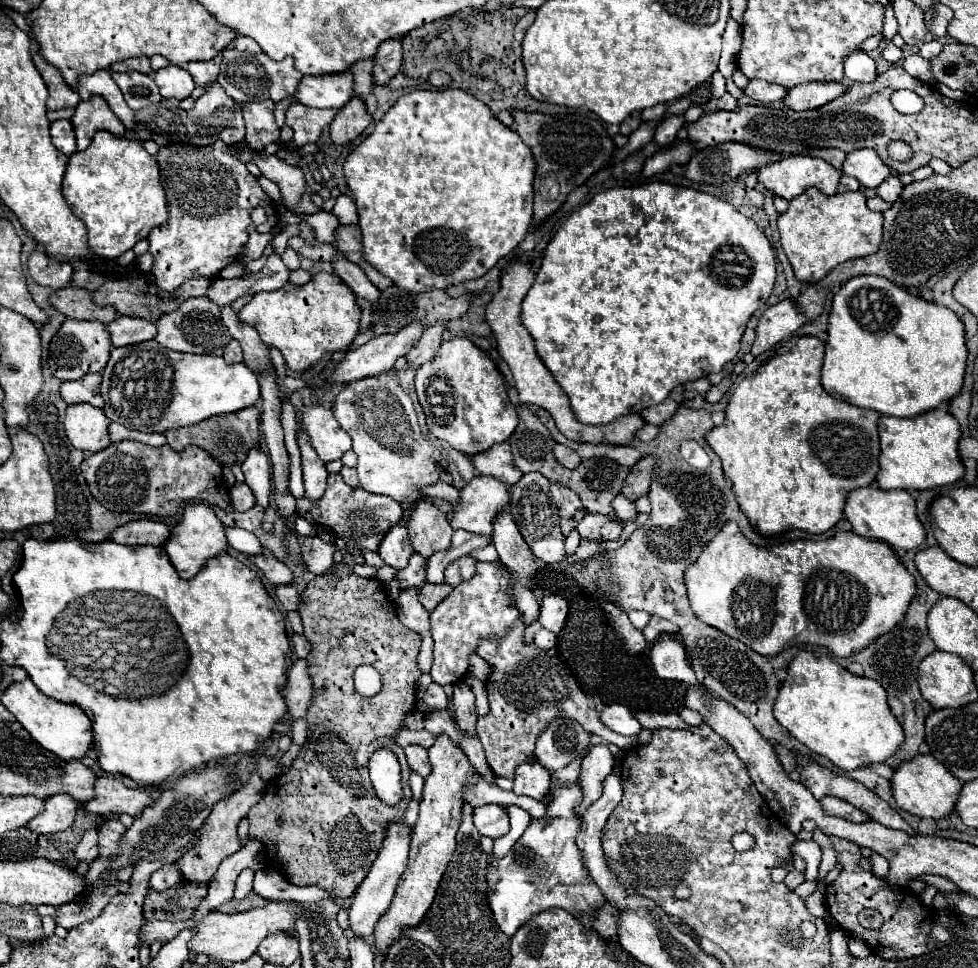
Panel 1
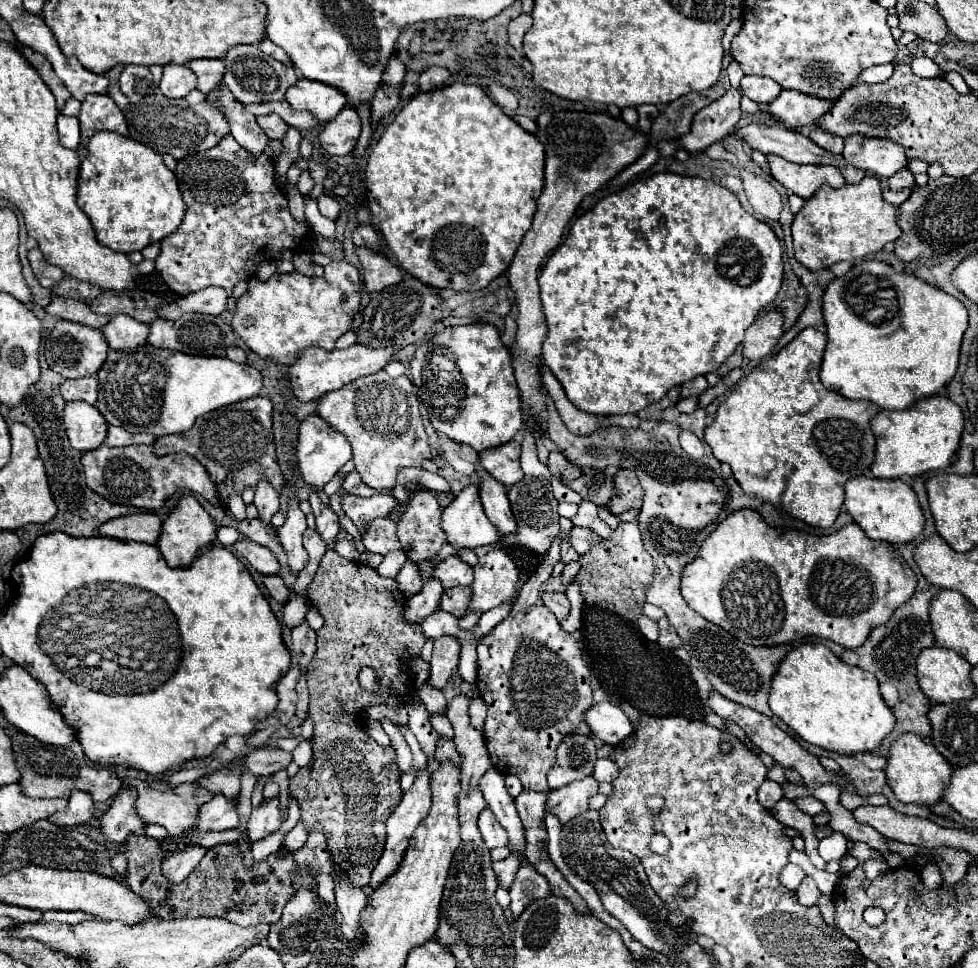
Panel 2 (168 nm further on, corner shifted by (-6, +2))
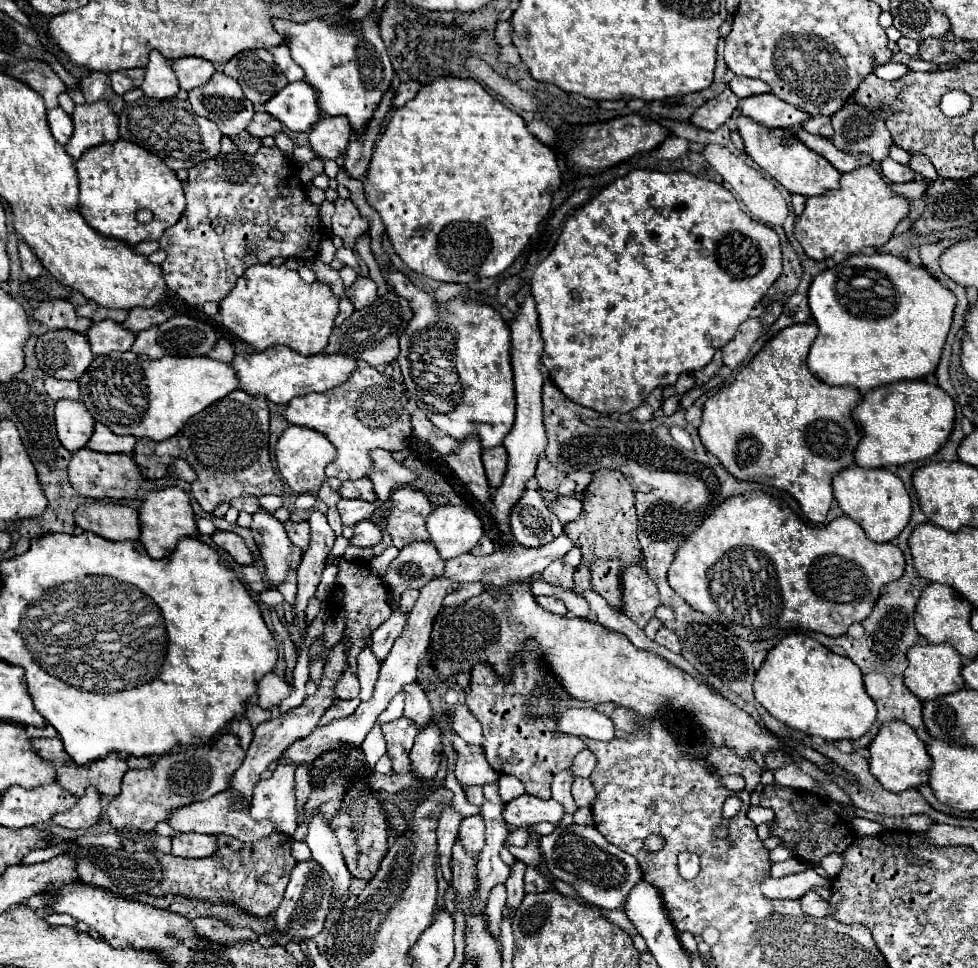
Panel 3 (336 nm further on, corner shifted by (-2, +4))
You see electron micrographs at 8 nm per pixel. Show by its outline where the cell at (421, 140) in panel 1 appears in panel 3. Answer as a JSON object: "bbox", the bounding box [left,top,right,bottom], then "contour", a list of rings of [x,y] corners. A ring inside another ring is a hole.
{"bbox":[364,78,562,284],"contour":[[[436,78],[434,82],[422,86],[414,100],[406,102],[402,108],[396,108],[392,112],[392,118],[390,118],[384,134],[380,136],[380,140],[374,146],[370,168],[366,172],[364,194],[366,194],[368,204],[382,216],[382,222],[386,226],[386,234],[388,234],[396,254],[402,258],[402,262],[410,270],[414,270],[422,276],[440,280],[440,282],[470,284],[470,282],[476,282],[476,280],[482,280],[482,278],[496,278],[516,262],[516,258],[524,252],[524,248],[528,246],[532,236],[538,232],[540,220],[544,220],[548,216],[552,196],[560,188],[560,180],[562,180],[562,172],[560,172],[556,154],[546,144],[542,144],[538,138],[534,138],[528,132],[526,122],[516,112],[508,110],[502,102],[498,102],[494,96],[490,96],[472,78],[468,78],[468,80],[462,80],[462,78]]]}

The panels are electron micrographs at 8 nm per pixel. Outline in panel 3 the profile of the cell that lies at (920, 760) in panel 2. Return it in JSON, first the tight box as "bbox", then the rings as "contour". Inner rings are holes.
{"bbox":[868,720,932,792],"contour":[[[900,720],[884,722],[880,734],[872,740],[868,750],[870,750],[870,760],[868,760],[870,772],[888,792],[904,792],[908,788],[920,788],[922,784],[928,784],[932,758],[926,750],[926,744],[916,736],[916,732],[908,724]]]}

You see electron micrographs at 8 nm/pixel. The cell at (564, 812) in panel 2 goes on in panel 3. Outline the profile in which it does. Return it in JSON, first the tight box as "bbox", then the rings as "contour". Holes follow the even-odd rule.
{"bbox":[504,794,564,828],"contour":[[[522,794],[512,802],[508,802],[504,808],[504,820],[514,828],[522,828],[538,822],[558,824],[562,816],[564,816],[564,808],[560,808],[560,804],[554,798],[540,800],[538,796],[532,794]]]}

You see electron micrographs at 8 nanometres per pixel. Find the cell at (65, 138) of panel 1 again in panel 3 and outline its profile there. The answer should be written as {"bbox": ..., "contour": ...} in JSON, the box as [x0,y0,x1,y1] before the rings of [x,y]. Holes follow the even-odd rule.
{"bbox":[48,106,72,146],"contour":[[[58,106],[58,108],[48,110],[48,124],[54,138],[64,146],[72,136],[72,118]]]}

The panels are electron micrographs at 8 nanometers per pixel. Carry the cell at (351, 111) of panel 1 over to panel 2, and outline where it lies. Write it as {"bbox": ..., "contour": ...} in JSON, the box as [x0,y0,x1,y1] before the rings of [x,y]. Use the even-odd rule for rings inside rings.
{"bbox":[320,106,360,156],"contour":[[[350,106],[340,110],[340,114],[326,122],[324,130],[320,132],[320,146],[330,156],[346,156],[354,150],[356,140],[360,136],[360,118],[358,112]]]}

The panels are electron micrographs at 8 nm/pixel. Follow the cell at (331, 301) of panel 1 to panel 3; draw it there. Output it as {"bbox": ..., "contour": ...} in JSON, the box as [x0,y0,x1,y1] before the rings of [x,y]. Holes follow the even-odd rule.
{"bbox":[220,264,340,356],"contour":[[[256,264],[240,276],[234,290],[220,302],[220,316],[222,324],[256,352],[282,344],[310,356],[320,354],[328,346],[338,304],[340,296],[326,282],[306,284],[286,264]]]}

